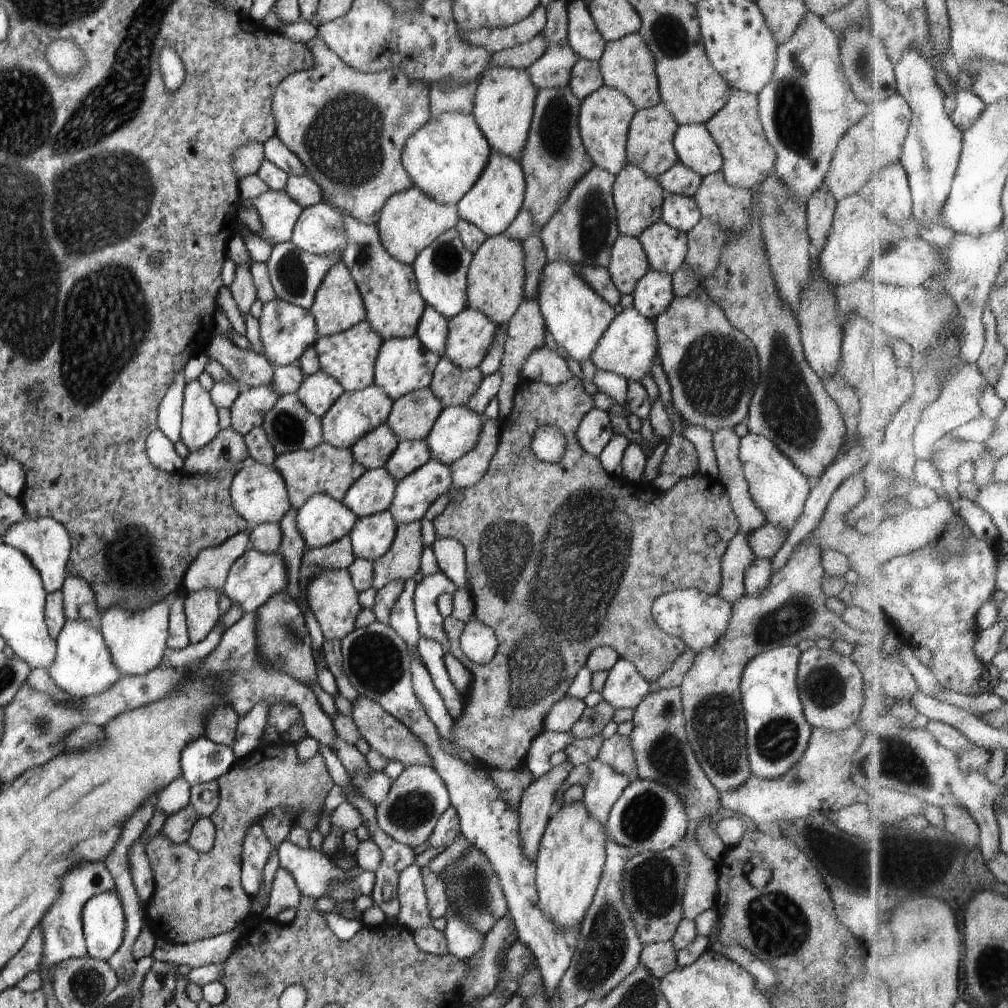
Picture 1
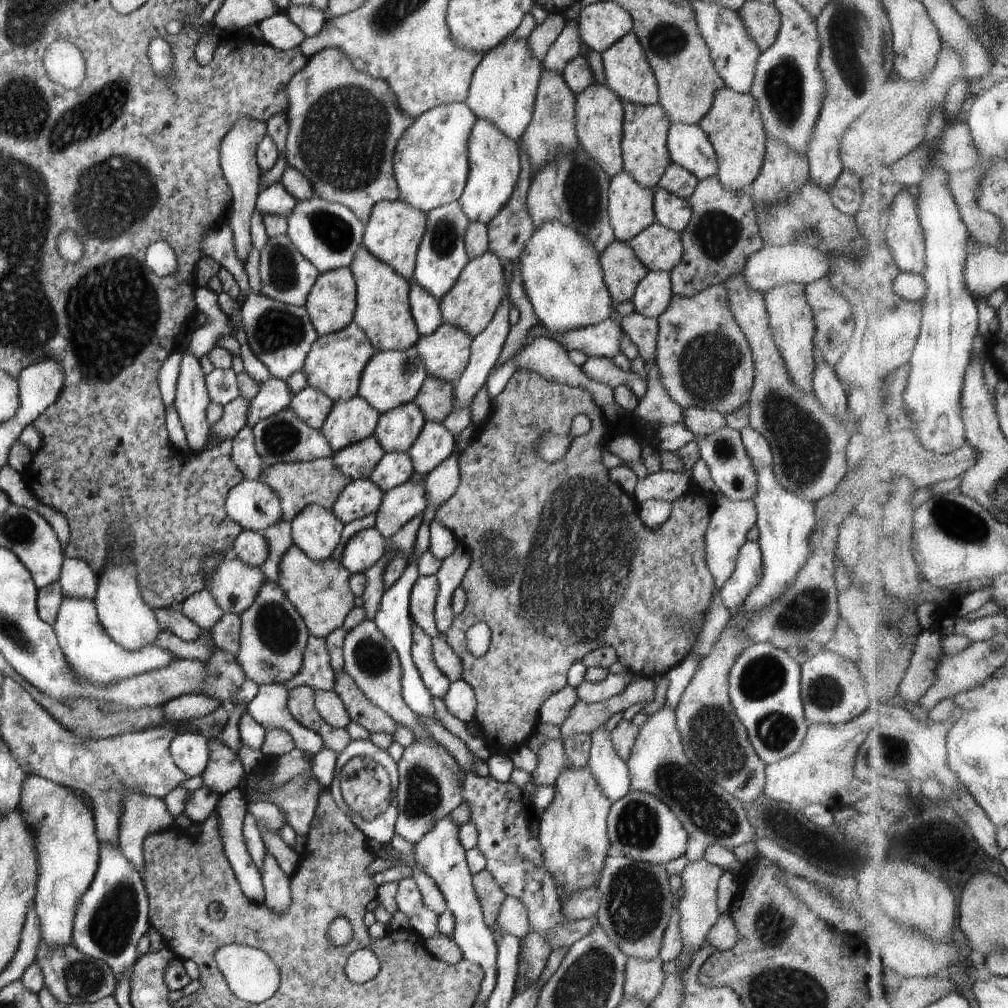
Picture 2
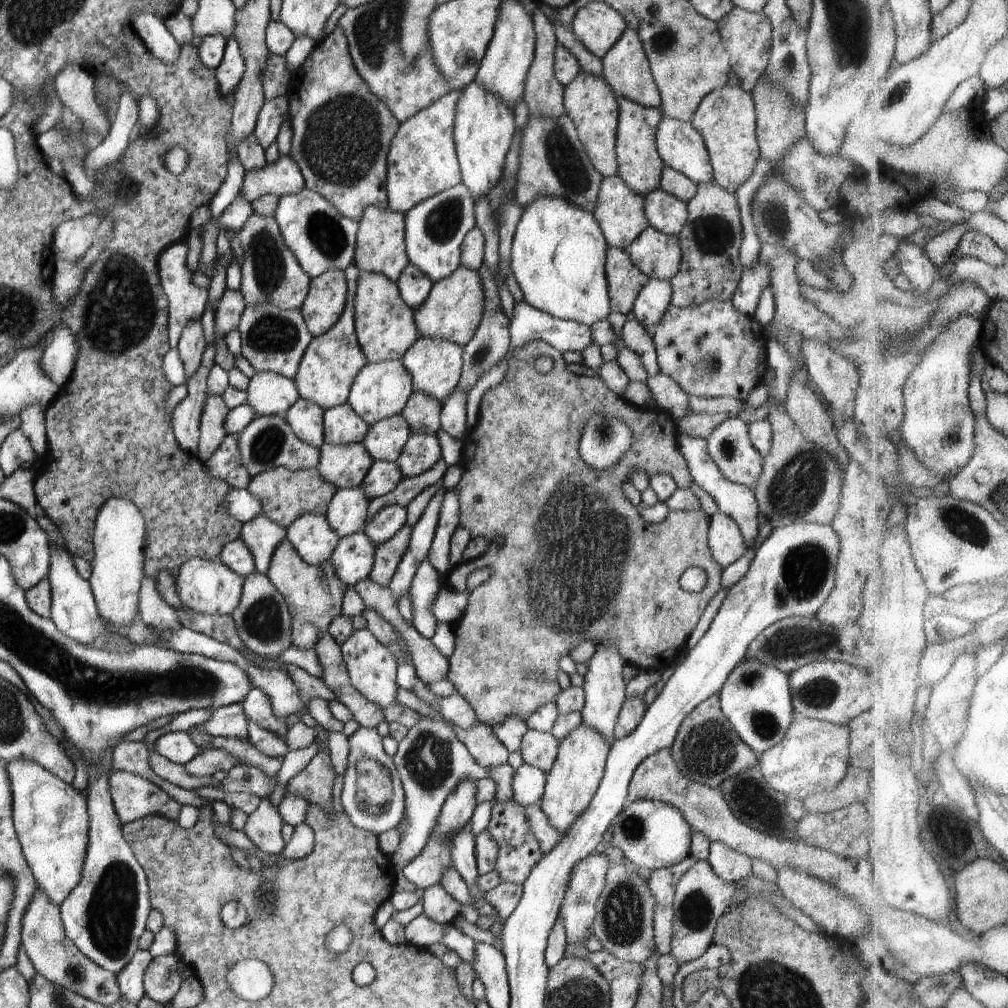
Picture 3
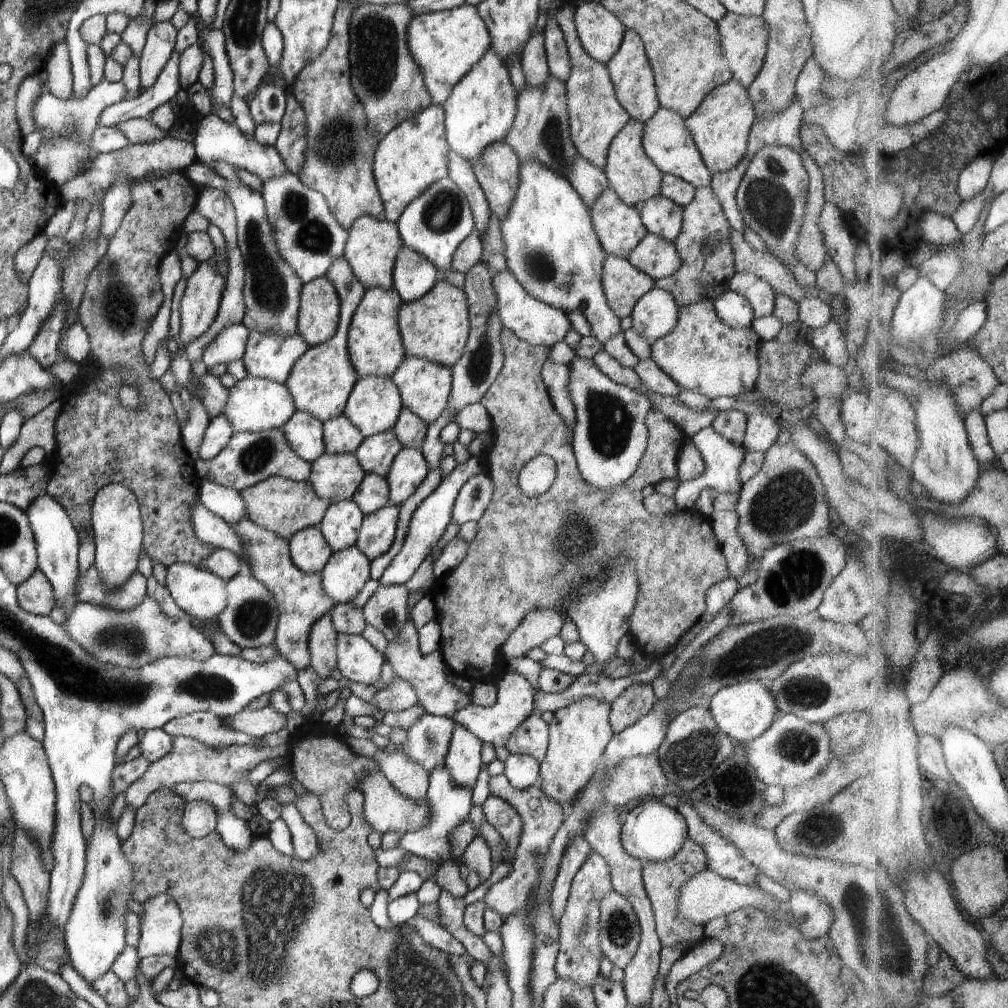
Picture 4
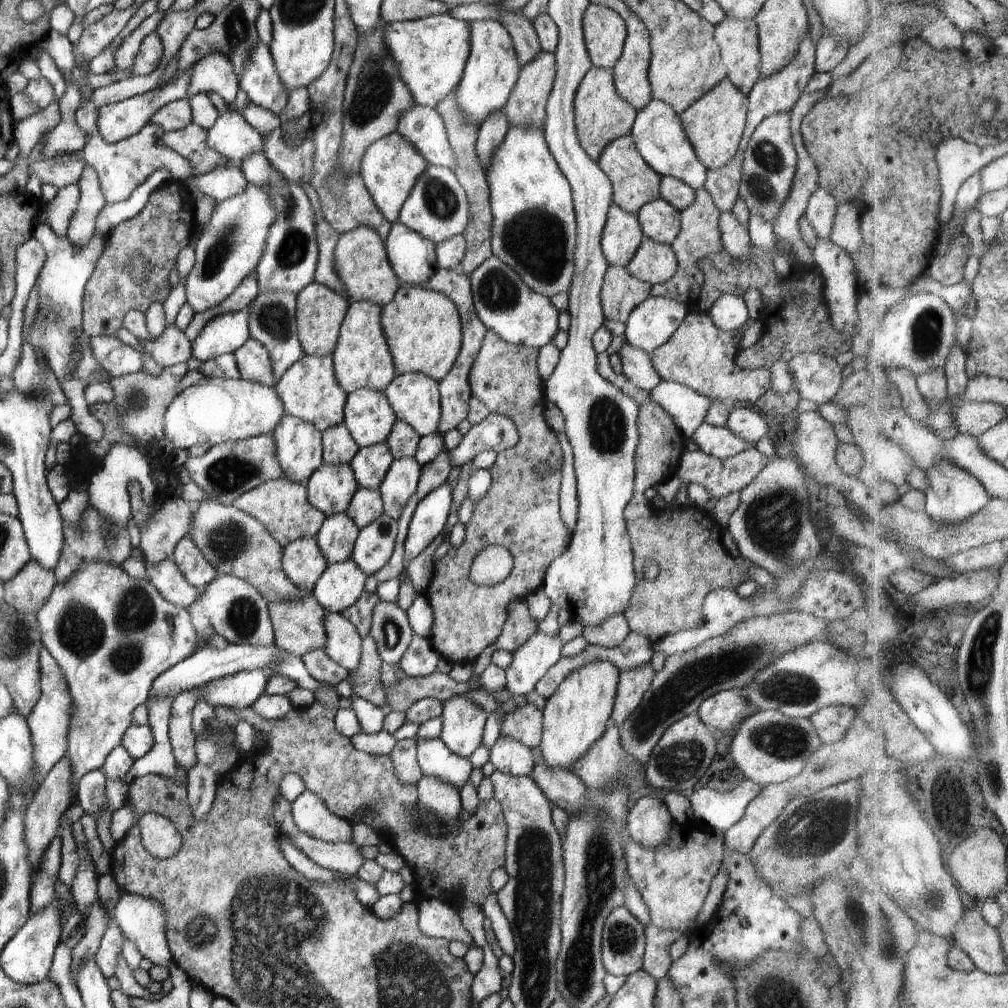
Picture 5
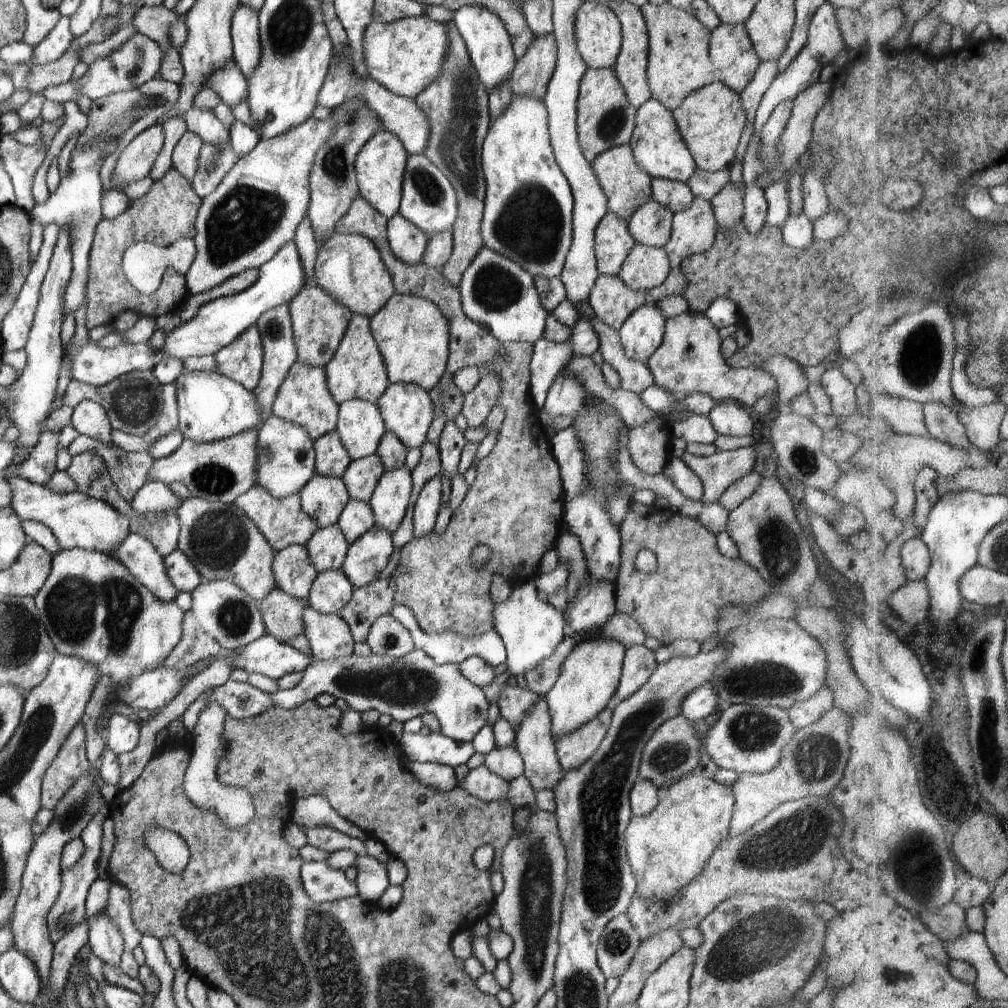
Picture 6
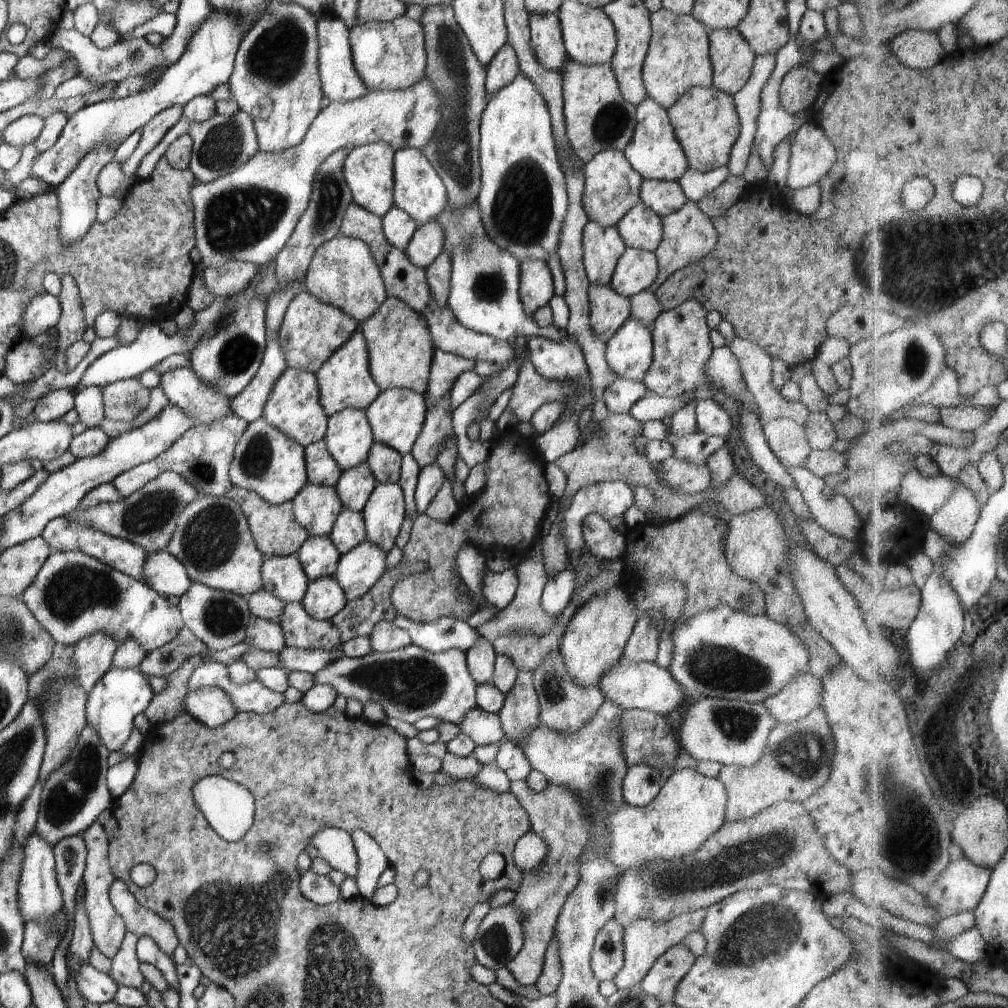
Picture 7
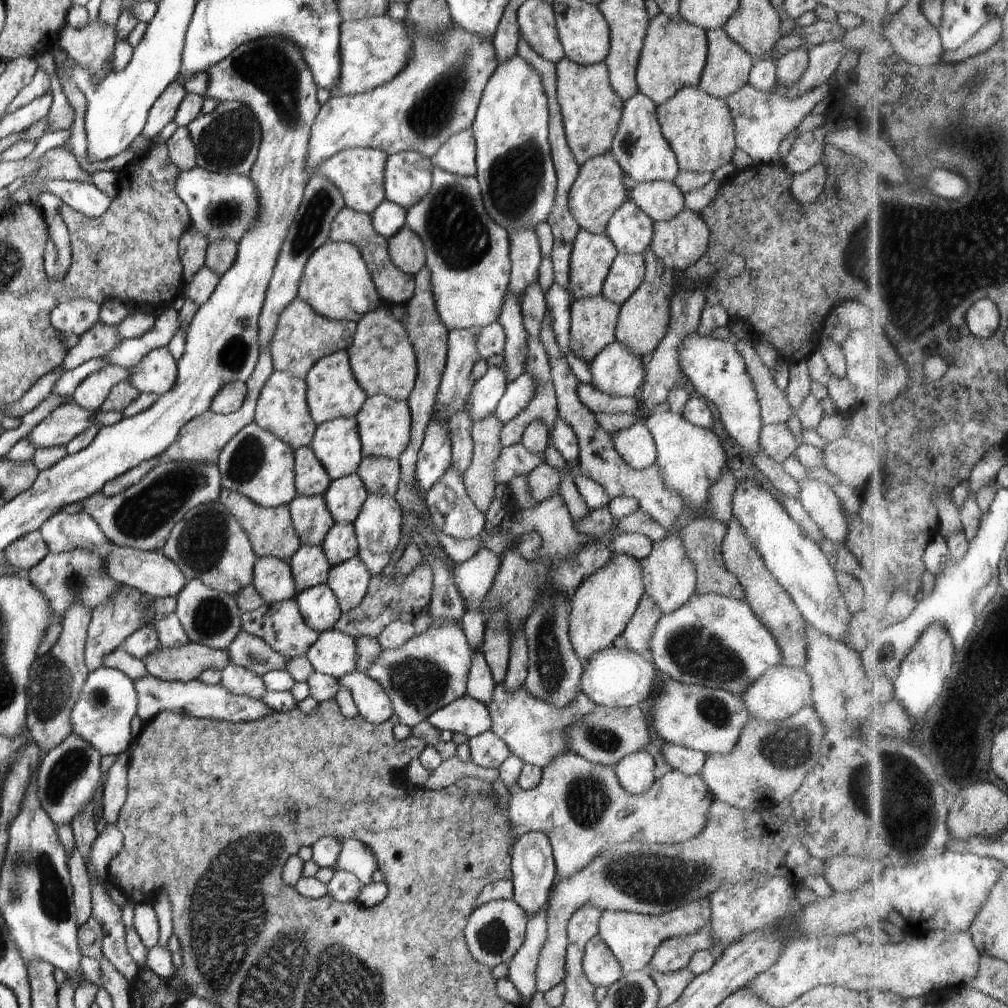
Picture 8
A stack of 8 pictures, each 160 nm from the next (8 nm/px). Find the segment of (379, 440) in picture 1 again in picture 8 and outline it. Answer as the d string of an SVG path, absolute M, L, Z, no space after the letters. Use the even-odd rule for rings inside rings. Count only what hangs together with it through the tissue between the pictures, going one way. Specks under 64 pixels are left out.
M323 495L296 498L289 502L291 521L302 545L320 546L335 524Z

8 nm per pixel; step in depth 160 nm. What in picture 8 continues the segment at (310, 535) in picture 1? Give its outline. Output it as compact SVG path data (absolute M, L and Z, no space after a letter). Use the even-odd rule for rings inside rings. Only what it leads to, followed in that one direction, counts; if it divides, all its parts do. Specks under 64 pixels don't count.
M260 557L254 563L253 584L266 603L274 604L295 596L291 566L276 557Z

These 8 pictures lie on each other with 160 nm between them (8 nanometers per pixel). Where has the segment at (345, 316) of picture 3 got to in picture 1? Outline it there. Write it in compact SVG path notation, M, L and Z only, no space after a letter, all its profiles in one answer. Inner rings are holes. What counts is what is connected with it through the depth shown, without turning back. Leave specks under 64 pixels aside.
M364 319L360 324L340 334L319 336L313 344L313 349L317 352L320 371L328 373L337 380L346 392L354 392L374 385L374 363L382 343L380 336Z

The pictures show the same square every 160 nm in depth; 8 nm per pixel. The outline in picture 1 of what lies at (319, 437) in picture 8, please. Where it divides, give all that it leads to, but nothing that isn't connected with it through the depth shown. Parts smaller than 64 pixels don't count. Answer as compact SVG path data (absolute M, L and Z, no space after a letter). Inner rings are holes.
M416 335L384 341L374 363L374 385L381 388L393 401L408 393L428 389L440 359L439 354L428 350Z

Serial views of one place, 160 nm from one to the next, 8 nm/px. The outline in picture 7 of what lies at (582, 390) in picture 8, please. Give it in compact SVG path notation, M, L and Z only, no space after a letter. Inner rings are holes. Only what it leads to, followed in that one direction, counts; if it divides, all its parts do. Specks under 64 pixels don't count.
M646 393L632 404L629 415L639 423L646 421L662 422L680 410L690 398L692 398L691 394L682 394L679 397L659 397L652 393Z

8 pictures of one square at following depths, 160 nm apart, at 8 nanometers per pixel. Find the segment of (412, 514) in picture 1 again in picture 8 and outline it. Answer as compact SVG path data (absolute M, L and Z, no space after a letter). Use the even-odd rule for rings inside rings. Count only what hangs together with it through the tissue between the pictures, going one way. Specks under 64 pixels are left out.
M356 556L332 567L325 584L332 589L341 612L345 613L354 610L362 602L368 592L371 578L360 557Z

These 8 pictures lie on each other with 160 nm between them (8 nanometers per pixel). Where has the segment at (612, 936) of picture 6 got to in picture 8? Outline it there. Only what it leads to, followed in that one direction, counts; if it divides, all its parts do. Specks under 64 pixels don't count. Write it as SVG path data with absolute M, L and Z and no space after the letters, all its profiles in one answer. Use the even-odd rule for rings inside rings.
M598 935L586 944L582 966L584 974L595 987L609 987L623 976L620 963Z

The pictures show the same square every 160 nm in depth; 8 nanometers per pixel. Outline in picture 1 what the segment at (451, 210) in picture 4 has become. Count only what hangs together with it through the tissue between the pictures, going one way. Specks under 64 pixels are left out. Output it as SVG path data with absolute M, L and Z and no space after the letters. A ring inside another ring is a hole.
M456 228L448 229L443 232L443 235L438 236L431 245L428 245L420 254L416 257L414 264L412 264L412 270L414 271L419 293L425 300L426 304L435 308L443 317L451 319L459 312L468 308L467 306L467 272L469 264L473 259L473 254L464 246L460 235Z

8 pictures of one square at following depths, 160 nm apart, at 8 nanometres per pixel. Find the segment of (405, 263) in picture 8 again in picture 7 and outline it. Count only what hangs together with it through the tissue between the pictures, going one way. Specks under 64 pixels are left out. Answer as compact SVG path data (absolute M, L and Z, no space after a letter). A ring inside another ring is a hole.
M436 221L417 223L403 251L416 268L427 269L442 254L443 244L444 231Z

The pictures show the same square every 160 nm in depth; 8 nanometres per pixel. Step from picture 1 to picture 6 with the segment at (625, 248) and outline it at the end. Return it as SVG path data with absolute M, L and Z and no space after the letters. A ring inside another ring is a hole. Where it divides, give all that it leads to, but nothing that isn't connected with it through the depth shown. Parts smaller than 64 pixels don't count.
M600 275L590 291L588 304L604 324L620 330L624 321L647 300L646 291L633 291L618 275Z

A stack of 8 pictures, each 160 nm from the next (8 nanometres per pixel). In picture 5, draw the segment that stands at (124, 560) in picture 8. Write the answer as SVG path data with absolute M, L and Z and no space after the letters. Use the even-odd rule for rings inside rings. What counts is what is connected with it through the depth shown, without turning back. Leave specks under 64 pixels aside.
M186 535L176 545L171 560L176 564L183 577L200 591L219 575L192 542L190 535Z

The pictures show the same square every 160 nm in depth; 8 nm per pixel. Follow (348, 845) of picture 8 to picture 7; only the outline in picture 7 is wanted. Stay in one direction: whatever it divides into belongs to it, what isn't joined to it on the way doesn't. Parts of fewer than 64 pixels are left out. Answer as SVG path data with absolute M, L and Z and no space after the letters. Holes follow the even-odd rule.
M363 830L351 834L358 861L355 876L362 898L372 898L380 875L389 867L388 859L378 843Z

